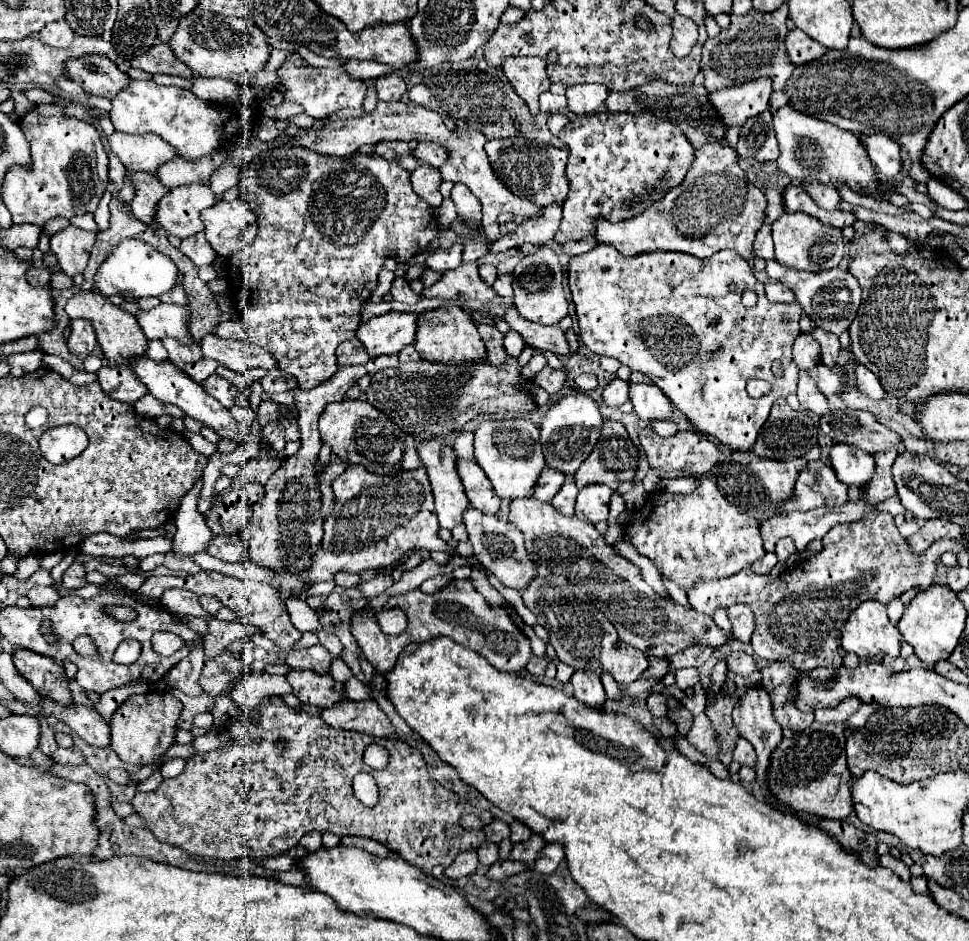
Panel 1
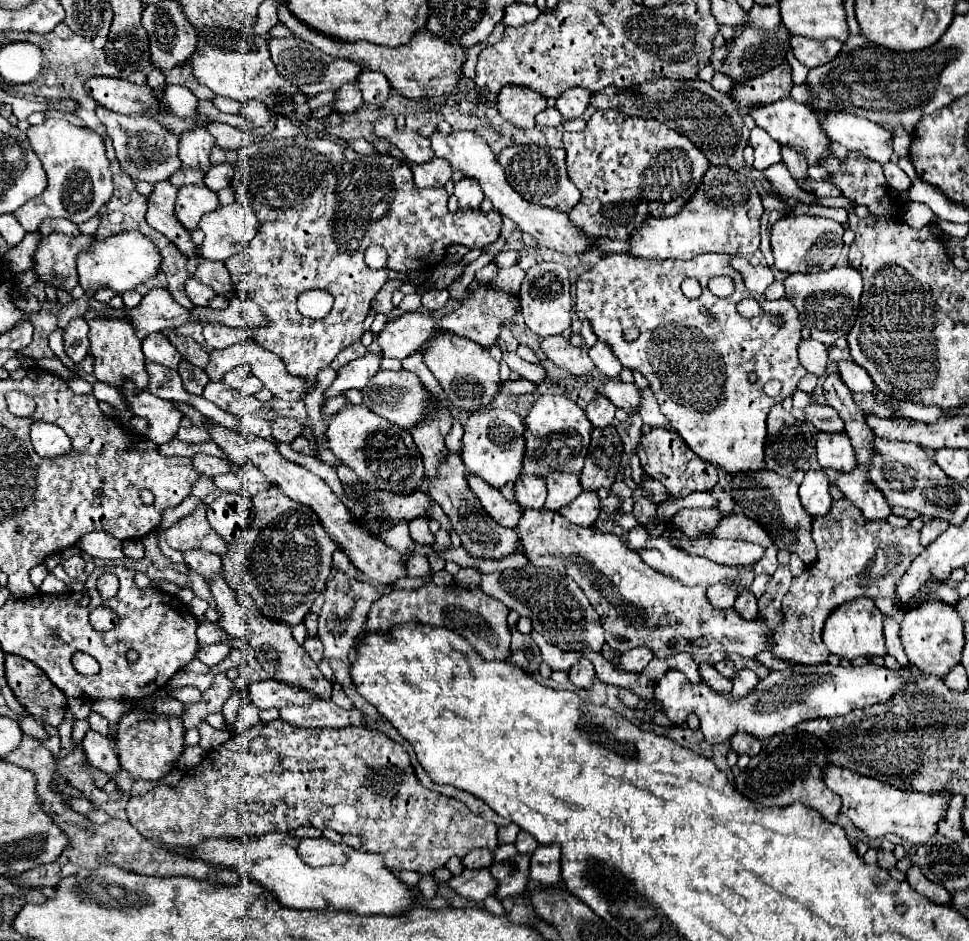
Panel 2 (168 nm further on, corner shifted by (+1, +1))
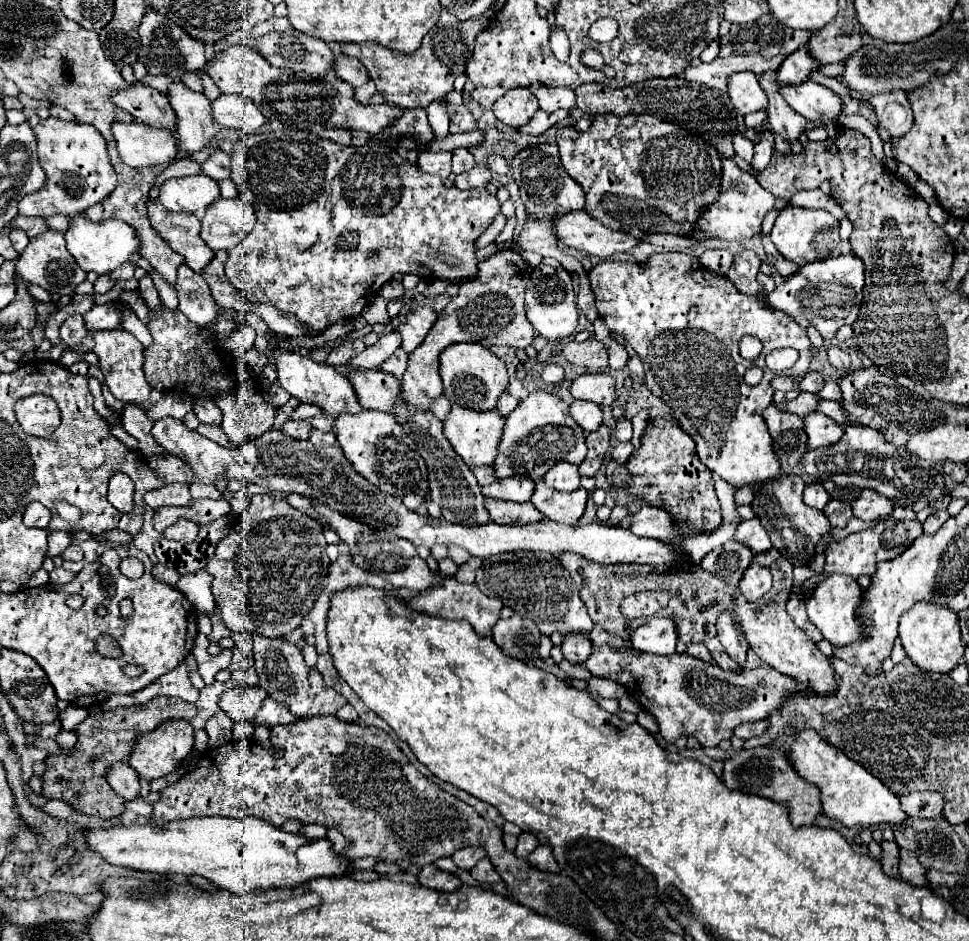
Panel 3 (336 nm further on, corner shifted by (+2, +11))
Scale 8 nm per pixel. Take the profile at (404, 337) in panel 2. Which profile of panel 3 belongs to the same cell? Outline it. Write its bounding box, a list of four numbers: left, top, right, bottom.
[399,306,437,352]

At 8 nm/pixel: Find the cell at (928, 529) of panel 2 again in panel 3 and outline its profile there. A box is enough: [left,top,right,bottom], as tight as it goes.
[923,514,949,534]

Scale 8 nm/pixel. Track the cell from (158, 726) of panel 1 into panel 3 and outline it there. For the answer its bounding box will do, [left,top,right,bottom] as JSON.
[129,720,193,780]

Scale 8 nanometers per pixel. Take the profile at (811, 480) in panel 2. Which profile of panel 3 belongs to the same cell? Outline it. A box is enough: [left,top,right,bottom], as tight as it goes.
[803,482,829,510]

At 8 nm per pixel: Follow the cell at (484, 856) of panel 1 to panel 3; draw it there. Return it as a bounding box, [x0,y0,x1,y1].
[451,846,487,870]

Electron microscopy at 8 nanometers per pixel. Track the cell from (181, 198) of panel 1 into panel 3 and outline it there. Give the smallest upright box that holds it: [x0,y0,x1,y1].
[159,174,219,212]

